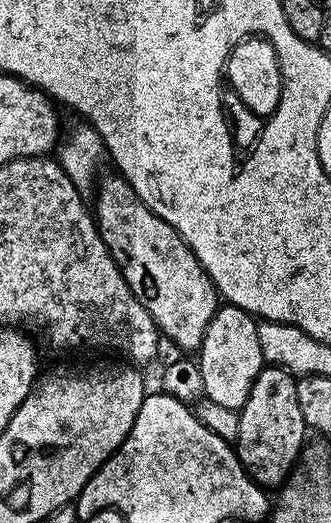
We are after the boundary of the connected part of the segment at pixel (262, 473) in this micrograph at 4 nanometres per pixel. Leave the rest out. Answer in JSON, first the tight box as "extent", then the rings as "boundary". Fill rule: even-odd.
{"extent":[236,366,308,489],"boundary":[[[263,366],[262,372],[256,377],[244,405],[237,412],[236,450],[242,468],[250,474],[251,479],[263,489],[281,488],[290,478],[299,462],[303,447],[308,442],[308,428],[304,421],[304,413],[300,409],[300,400],[296,398],[298,379],[283,367]]]}

